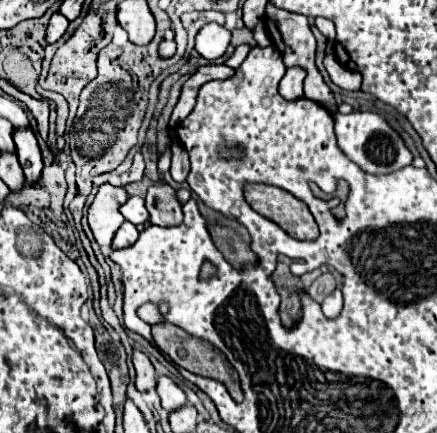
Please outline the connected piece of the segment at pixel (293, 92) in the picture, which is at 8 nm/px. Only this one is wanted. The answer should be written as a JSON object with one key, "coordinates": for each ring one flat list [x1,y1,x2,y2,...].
{"coordinates":[[286,69,286,75,280,81,280,95,284,99,300,99,304,97,302,83,304,83,304,69]]}

